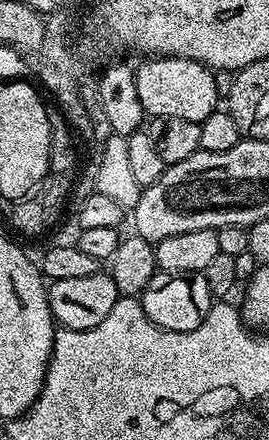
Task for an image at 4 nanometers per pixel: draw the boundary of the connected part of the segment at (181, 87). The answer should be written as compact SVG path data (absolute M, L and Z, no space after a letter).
M151 56L134 69L140 103L147 118L192 119L201 123L208 115L219 112L220 89L215 70L187 57Z

